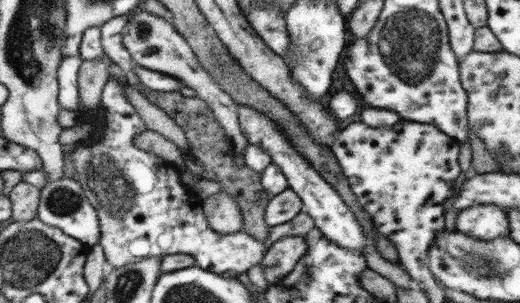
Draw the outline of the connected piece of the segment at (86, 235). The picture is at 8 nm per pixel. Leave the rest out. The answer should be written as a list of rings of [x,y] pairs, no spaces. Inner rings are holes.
[[[64,177],[62,180],[46,183],[42,188],[42,199],[39,200],[38,218],[44,224],[63,230],[88,246],[98,244],[100,226],[97,211],[90,205],[83,187],[73,178]]]

